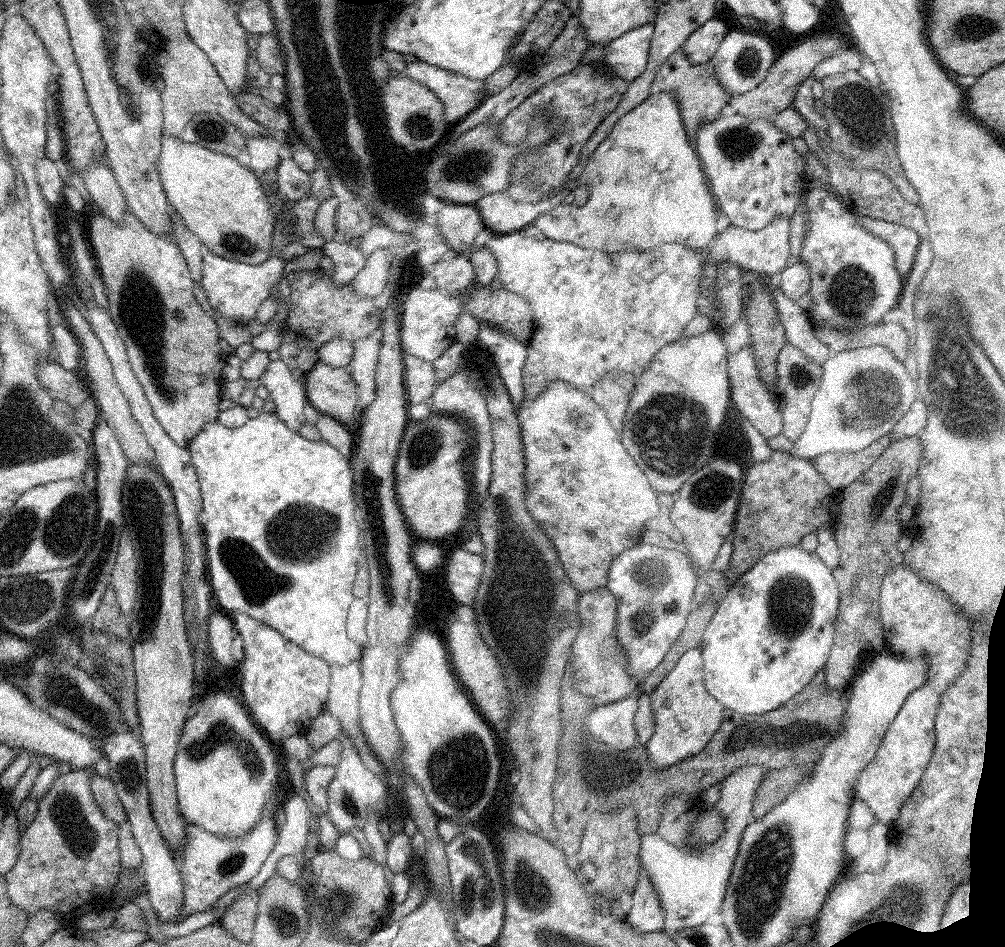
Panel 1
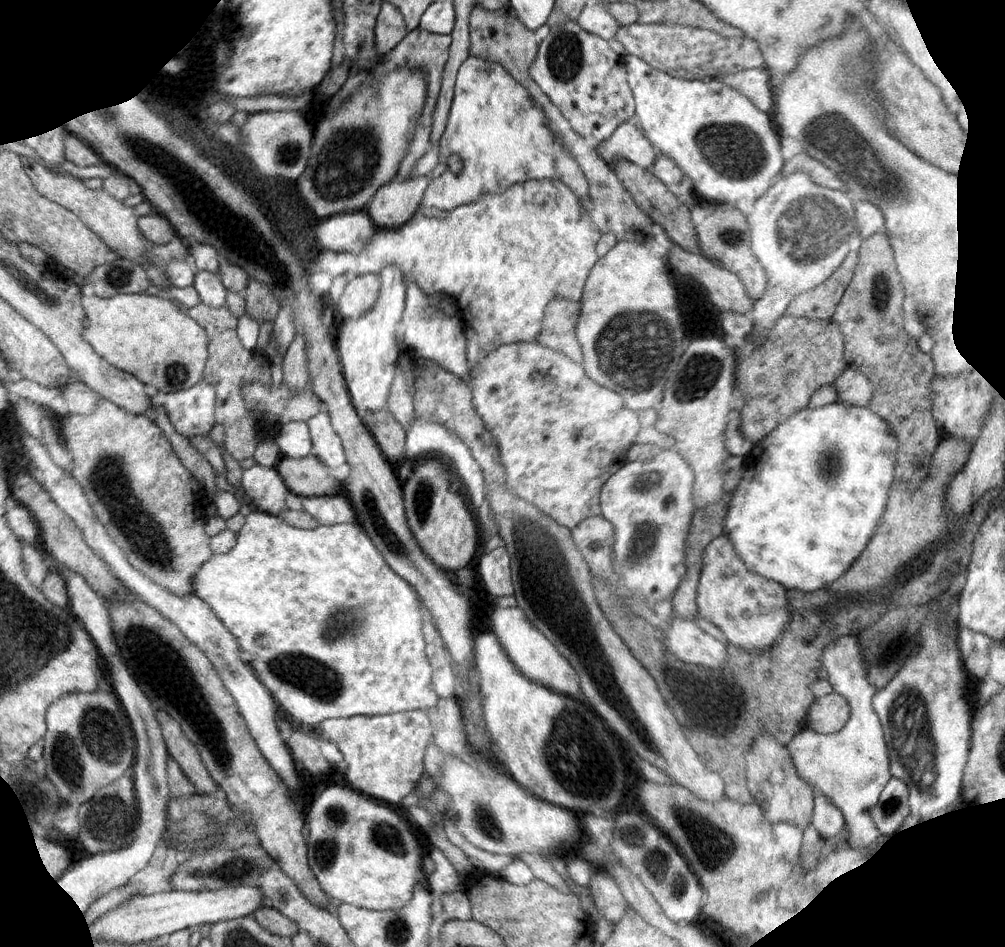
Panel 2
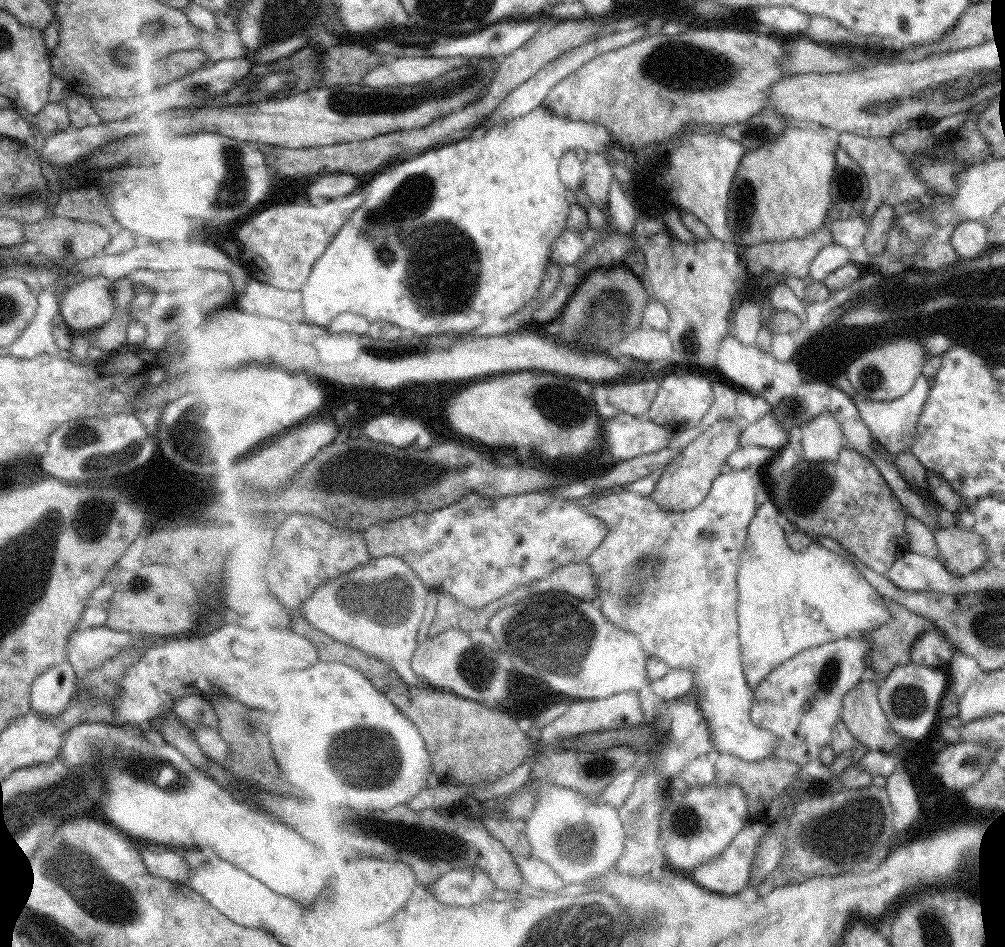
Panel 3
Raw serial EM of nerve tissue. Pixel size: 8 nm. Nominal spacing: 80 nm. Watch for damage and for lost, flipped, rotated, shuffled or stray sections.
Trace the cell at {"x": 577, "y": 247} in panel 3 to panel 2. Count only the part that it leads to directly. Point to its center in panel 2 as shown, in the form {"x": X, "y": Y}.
{"x": 264, "y": 485}

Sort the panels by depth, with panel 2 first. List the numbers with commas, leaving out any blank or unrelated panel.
2, 1, 3

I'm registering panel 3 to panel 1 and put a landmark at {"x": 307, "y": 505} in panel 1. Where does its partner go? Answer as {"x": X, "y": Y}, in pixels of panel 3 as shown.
{"x": 477, "y": 267}

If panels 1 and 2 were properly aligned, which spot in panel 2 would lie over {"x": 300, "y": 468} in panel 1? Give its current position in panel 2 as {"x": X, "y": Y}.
{"x": 323, "y": 561}

